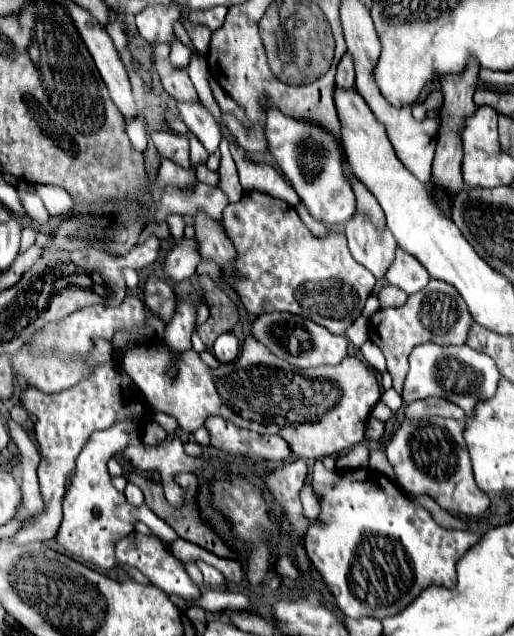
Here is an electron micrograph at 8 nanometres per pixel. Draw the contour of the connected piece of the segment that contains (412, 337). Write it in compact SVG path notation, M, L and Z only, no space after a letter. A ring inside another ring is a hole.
M430 277L428 285L422 291L410 295L402 307L380 309L376 315L370 317L370 339L376 345L380 345L388 363L388 371L394 379L394 389L402 393L402 385L408 373L410 351L416 345L426 341L434 341L438 345L464 345L472 323L474 323L474 317L470 315L456 287L446 281L438 281Z

